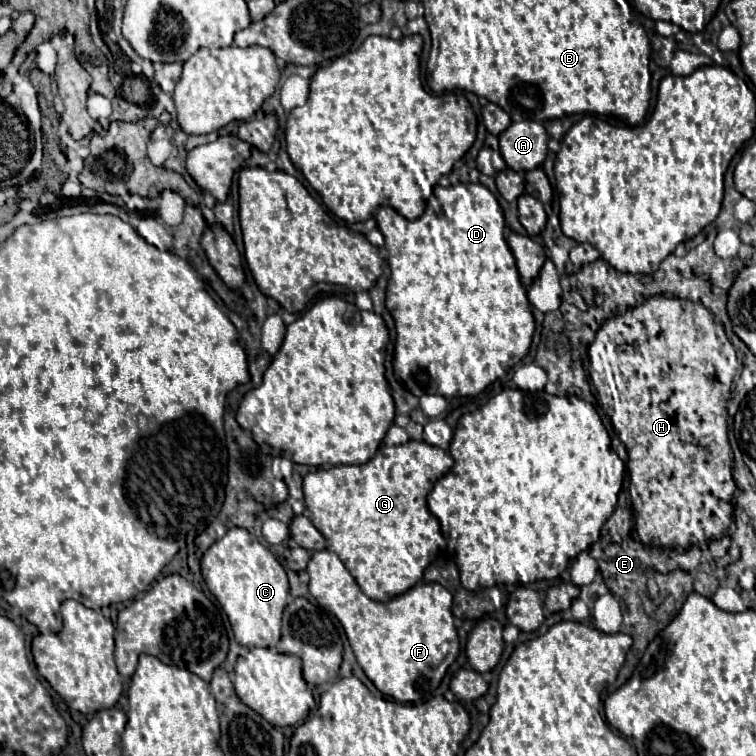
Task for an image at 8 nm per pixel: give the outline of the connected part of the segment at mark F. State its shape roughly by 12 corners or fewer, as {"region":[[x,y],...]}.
{"region":[[342,560],[308,562],[310,594],[398,702],[424,702],[456,660],[452,594],[370,600]]}

